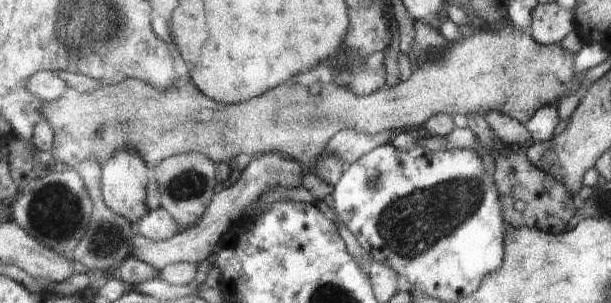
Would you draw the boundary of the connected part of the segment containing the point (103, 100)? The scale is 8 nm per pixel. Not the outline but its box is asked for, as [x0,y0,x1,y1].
[40,24,585,170]

